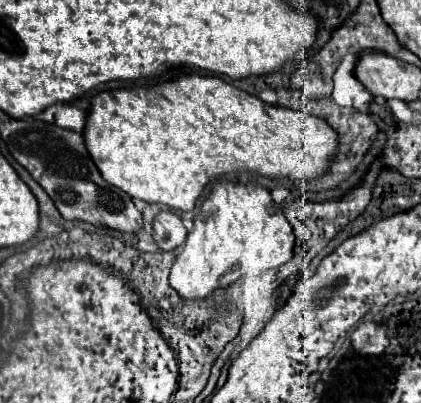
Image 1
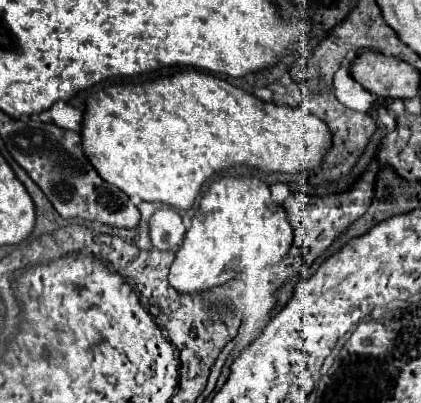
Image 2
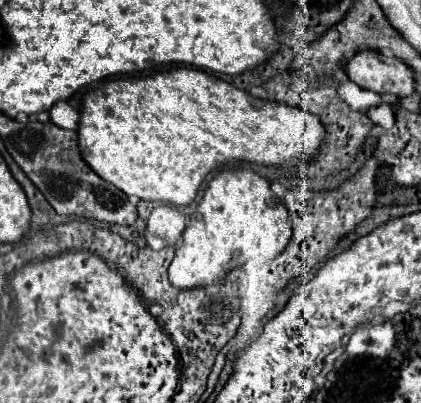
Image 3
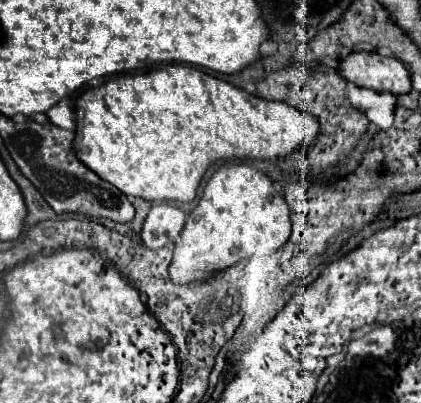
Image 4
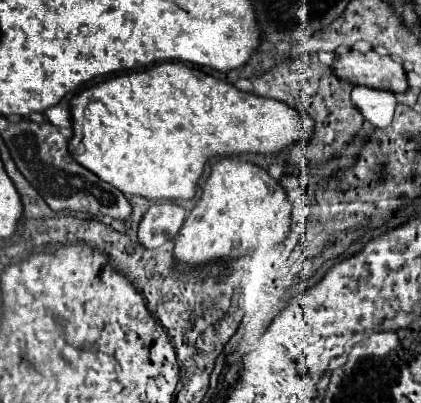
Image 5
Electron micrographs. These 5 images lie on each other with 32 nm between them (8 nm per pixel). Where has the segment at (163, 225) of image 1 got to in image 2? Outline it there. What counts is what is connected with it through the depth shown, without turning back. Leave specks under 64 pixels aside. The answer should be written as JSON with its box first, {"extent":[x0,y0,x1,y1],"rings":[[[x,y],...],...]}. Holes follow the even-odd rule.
{"extent":[150,208,184,250],"rings":[[[160,208],[150,220],[150,238],[154,248],[172,250],[184,240],[184,224],[178,212],[172,208]]]}

